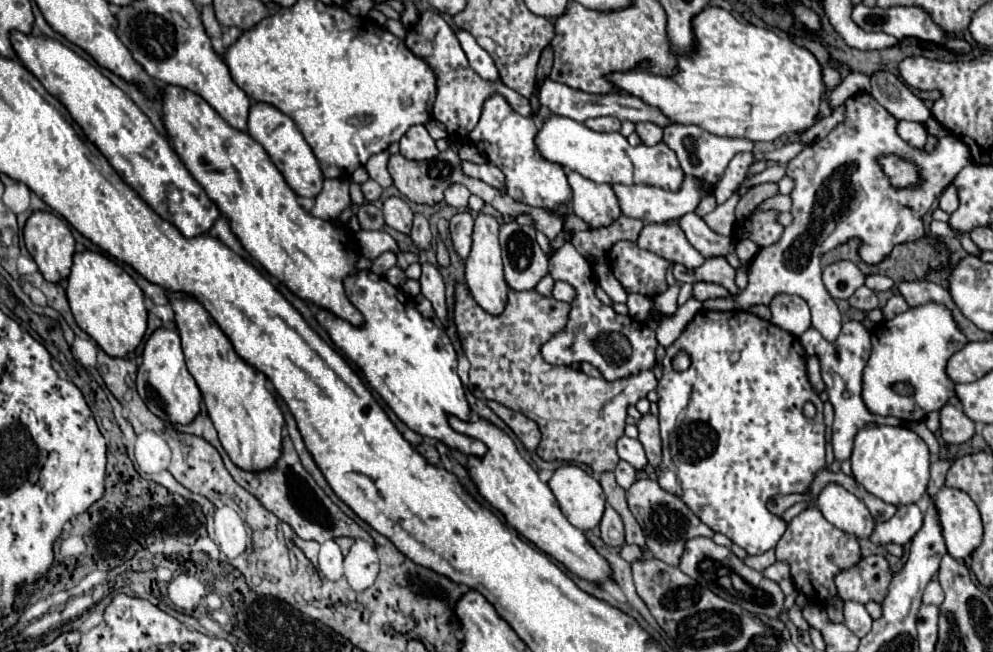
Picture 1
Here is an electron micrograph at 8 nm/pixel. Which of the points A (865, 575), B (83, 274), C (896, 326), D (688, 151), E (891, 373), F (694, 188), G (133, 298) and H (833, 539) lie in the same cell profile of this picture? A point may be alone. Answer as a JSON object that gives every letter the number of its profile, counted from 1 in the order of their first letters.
{"A":1,"B":2,"C":3,"D":4,"E":3,"F":5,"G":2,"H":6}

